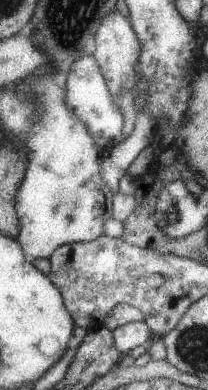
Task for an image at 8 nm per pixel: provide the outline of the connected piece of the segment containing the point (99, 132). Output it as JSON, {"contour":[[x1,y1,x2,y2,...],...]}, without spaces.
{"contour":[[92,54,79,58,77,62,70,66,69,74,64,79,64,83,68,92,67,106,71,108,71,112,77,118,81,118,81,122,87,124,95,142,98,142,99,146,107,150,113,144,119,142,119,137,123,134,125,118,123,118,123,112,121,112,121,108,113,98,109,86,107,86,107,80,101,72,101,66,99,66,97,58]]}

